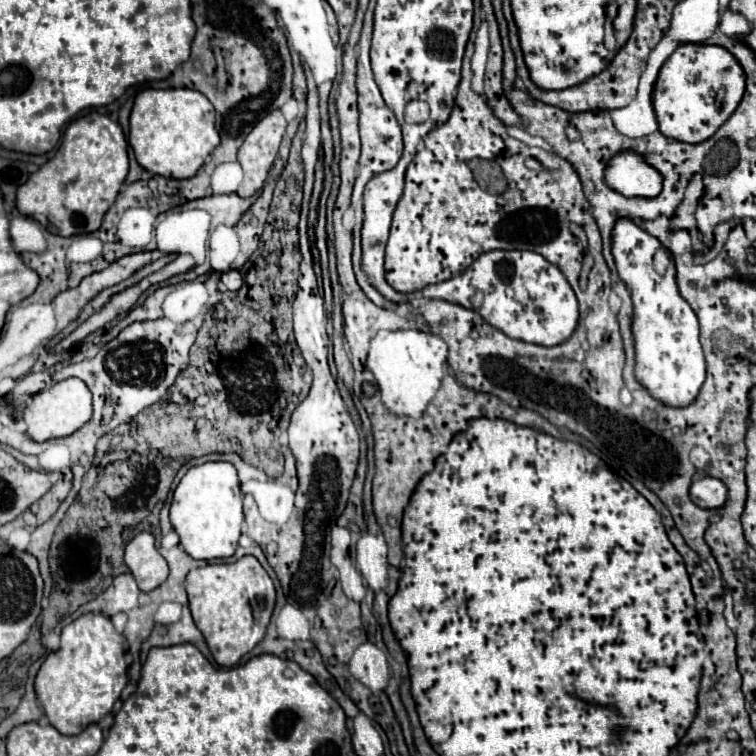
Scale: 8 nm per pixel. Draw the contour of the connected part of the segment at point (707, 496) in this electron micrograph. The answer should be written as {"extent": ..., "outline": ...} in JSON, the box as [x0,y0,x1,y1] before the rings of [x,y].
{"extent":[690,477,728,511],"outline":[[[698,477],[692,487],[690,487],[690,497],[692,501],[702,507],[702,509],[710,509],[710,511],[718,511],[726,505],[728,499],[728,489],[720,479],[714,477]]]}

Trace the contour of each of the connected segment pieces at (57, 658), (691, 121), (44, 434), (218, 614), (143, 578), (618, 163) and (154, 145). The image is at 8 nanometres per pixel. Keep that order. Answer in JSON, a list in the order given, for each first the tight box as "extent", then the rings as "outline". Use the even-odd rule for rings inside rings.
[{"extent":[36,613,128,735],"outline":[[[86,613],[62,629],[60,645],[58,651],[46,657],[36,675],[36,695],[48,721],[62,735],[78,735],[84,727],[110,713],[128,685],[124,637],[114,629],[110,617]]]},{"extent":[652,43,745,143],"outline":[[[704,43],[678,45],[662,65],[652,95],[660,133],[684,143],[702,143],[734,113],[744,95],[745,81],[742,67],[724,47]],[[720,87],[724,87],[726,93],[724,99],[716,103]]]},{"extent":[24,377,92,443],"outline":[[[72,377],[44,389],[32,397],[32,401],[24,409],[24,423],[28,425],[28,435],[42,443],[54,437],[68,437],[78,431],[92,417],[92,393],[84,381]]]},{"extent":[186,555,276,665],"outline":[[[246,555],[236,563],[214,563],[192,569],[186,575],[186,591],[196,627],[200,627],[218,665],[236,665],[262,641],[274,611],[276,589],[256,557]]]},{"extent":[126,531,168,591],"outline":[[[142,531],[126,545],[126,565],[142,591],[156,589],[168,577],[168,563],[156,549],[152,533]]]},{"extent":[606,151,662,197],"outline":[[[632,151],[612,157],[606,183],[626,197],[656,197],[662,191],[660,173]]]},{"extent":[128,89,220,179],"outline":[[[144,89],[134,101],[128,141],[134,149],[136,161],[146,171],[172,179],[192,179],[204,165],[206,157],[220,145],[220,135],[214,127],[214,107],[200,91],[194,89]]]}]

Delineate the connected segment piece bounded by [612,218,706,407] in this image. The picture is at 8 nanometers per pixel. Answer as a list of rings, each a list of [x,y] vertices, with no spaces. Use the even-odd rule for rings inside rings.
[[[628,218],[618,219],[612,231],[612,255],[616,259],[618,275],[630,289],[634,308],[632,333],[636,347],[636,377],[650,391],[652,397],[668,405],[688,405],[698,395],[706,365],[698,341],[698,319],[692,307],[680,297],[674,277],[674,267],[664,275],[652,267],[652,257],[660,249],[660,241]]]

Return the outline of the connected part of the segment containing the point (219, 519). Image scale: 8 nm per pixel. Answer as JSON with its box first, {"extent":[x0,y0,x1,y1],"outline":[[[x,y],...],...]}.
{"extent":[170,461,244,561],"outline":[[[212,461],[192,467],[174,491],[170,521],[174,531],[180,535],[180,545],[188,555],[192,555],[192,559],[212,561],[232,557],[244,523],[242,491],[236,467],[228,461]]]}

